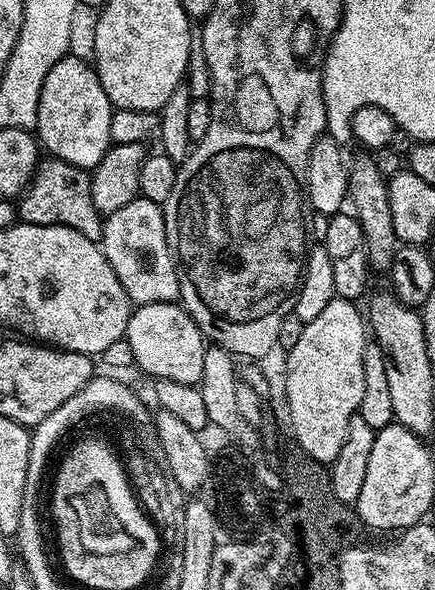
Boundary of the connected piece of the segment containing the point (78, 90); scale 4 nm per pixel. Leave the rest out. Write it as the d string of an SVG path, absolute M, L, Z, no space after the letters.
M68 54L49 70L44 89L40 91L36 138L45 150L46 147L50 150L47 152L53 158L68 161L68 165L93 169L102 163L112 146L110 134L115 110L93 66L85 59Z

